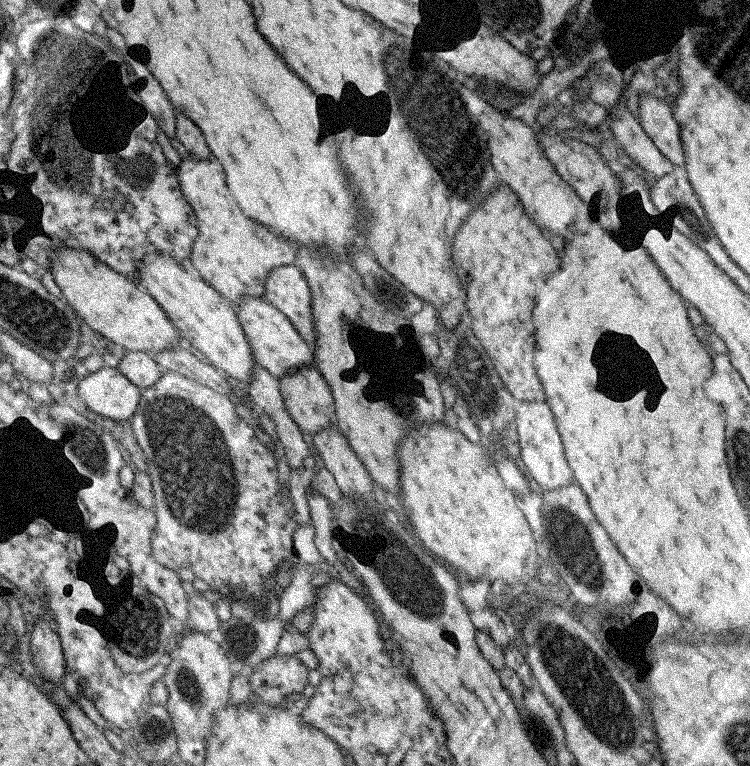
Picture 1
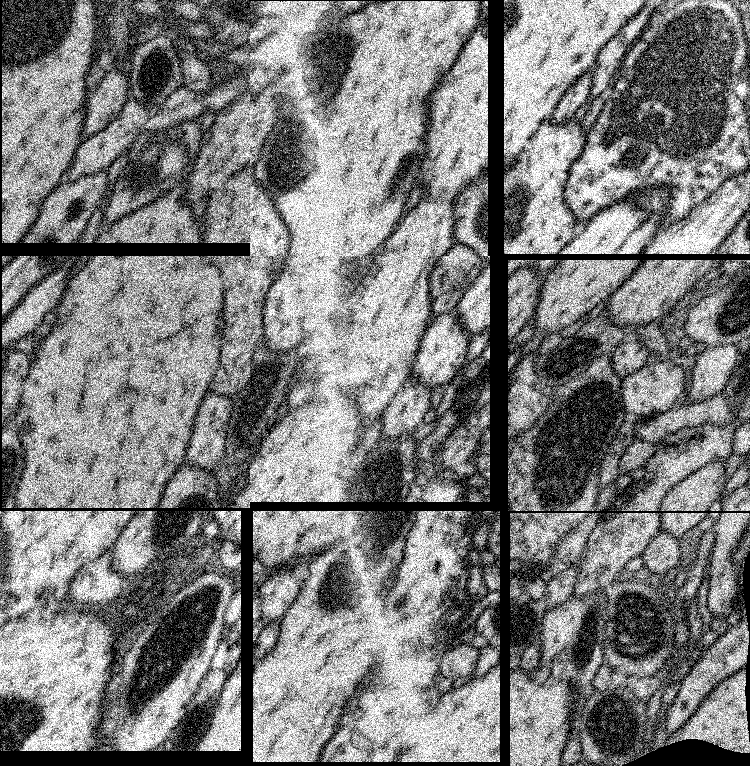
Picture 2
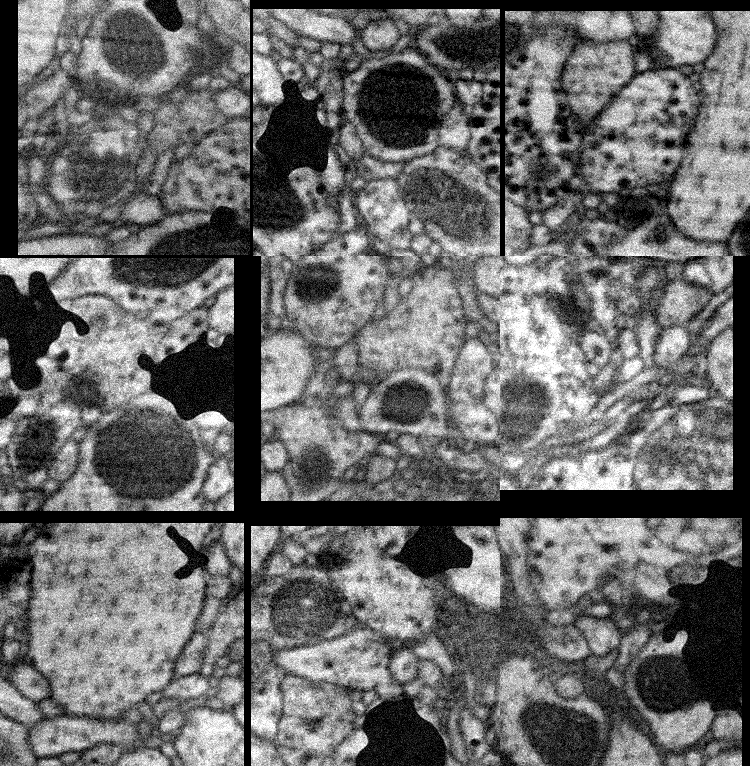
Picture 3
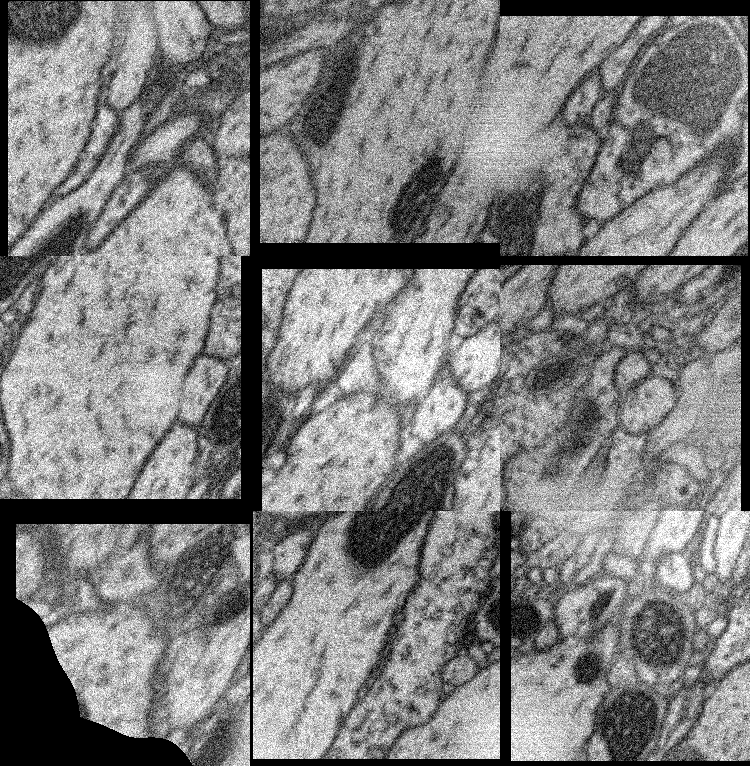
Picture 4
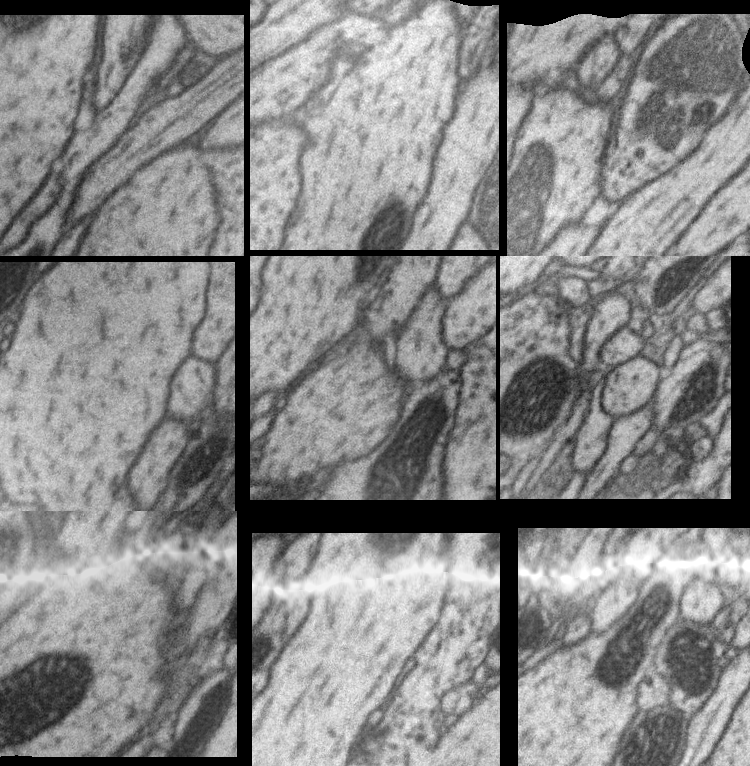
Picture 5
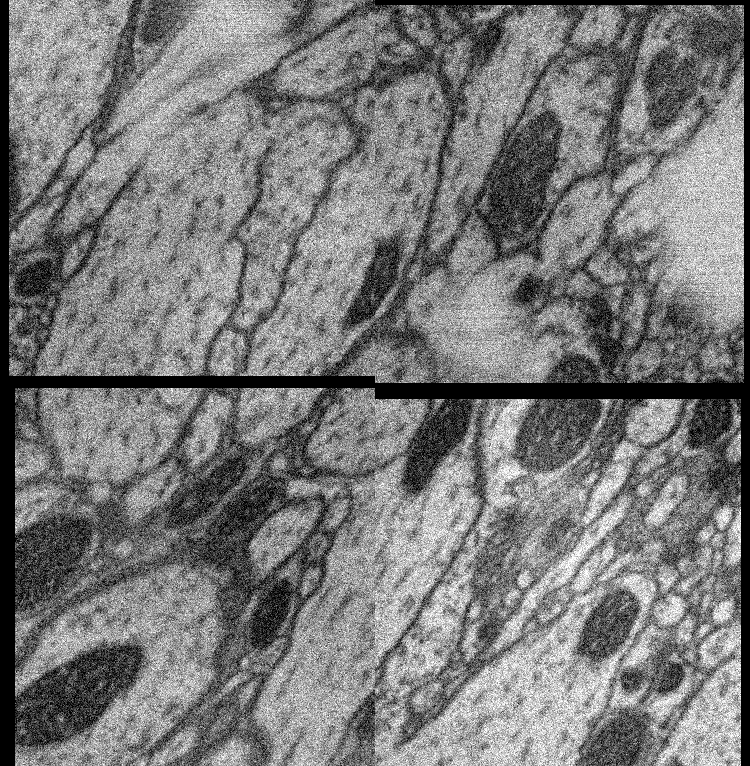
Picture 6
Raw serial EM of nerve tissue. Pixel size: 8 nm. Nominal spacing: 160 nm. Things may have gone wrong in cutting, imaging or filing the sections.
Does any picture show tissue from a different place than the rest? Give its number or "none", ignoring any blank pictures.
3

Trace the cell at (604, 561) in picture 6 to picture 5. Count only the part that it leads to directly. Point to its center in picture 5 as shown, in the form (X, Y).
(617, 599)

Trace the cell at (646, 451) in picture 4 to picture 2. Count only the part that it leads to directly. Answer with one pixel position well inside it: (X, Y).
(713, 368)

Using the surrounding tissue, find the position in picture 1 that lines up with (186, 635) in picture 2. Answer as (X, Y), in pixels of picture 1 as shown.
(555, 640)

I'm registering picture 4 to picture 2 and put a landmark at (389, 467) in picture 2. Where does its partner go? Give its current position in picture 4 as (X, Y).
(412, 499)

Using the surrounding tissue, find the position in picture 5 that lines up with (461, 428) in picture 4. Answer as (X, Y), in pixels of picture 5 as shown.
(435, 405)

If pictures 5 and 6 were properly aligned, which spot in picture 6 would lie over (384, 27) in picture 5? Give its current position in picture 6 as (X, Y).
(389, 37)

